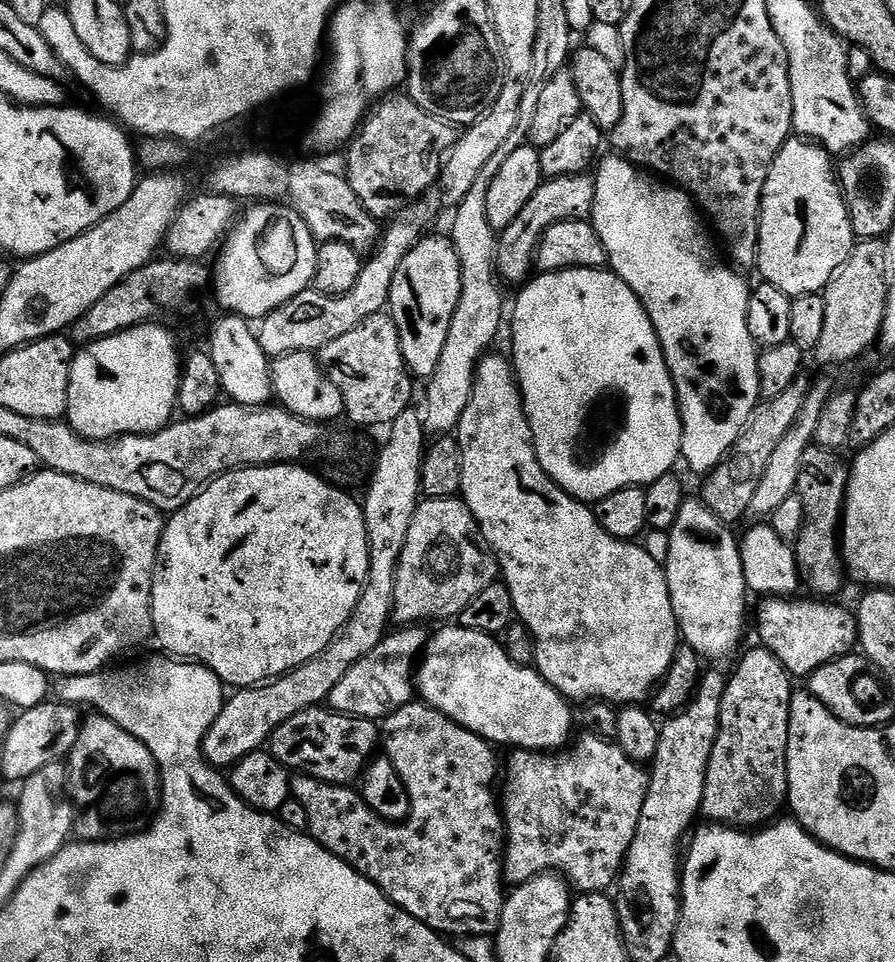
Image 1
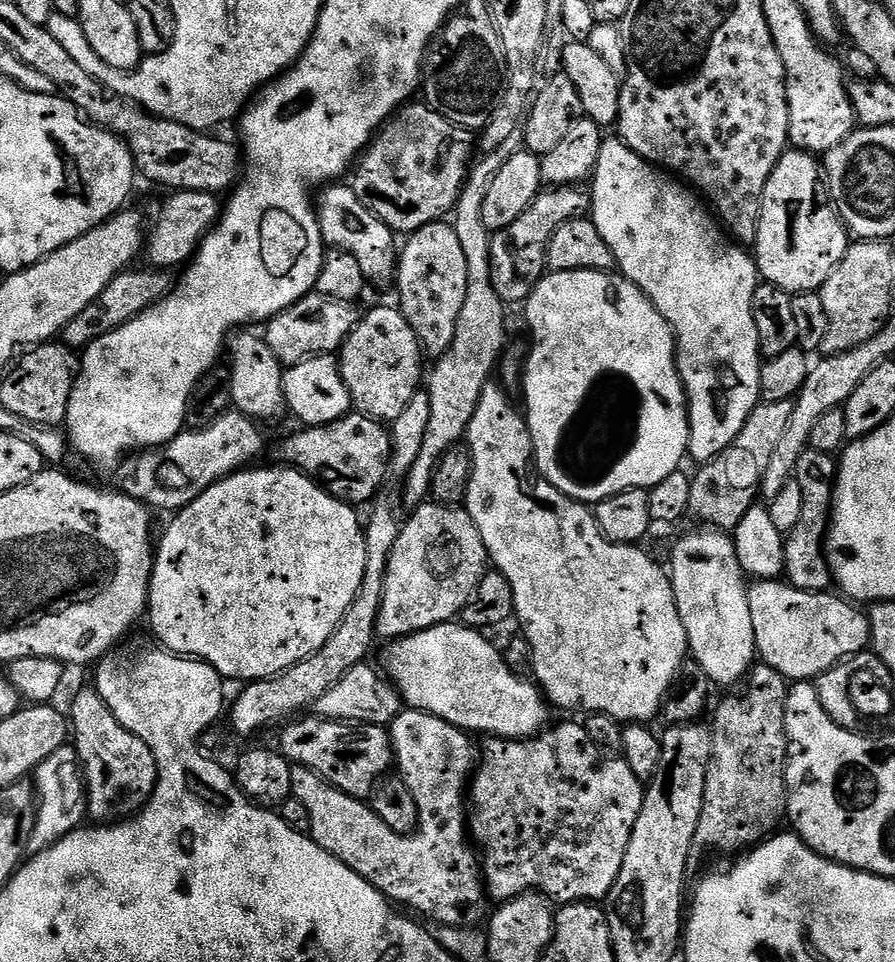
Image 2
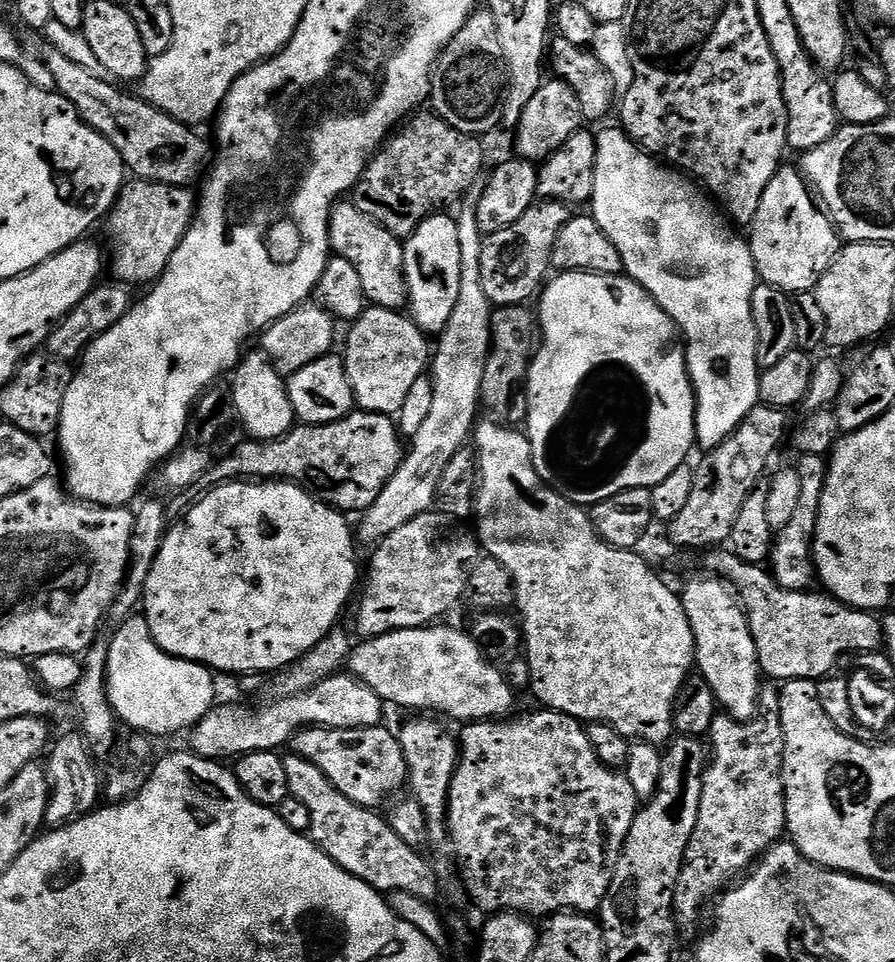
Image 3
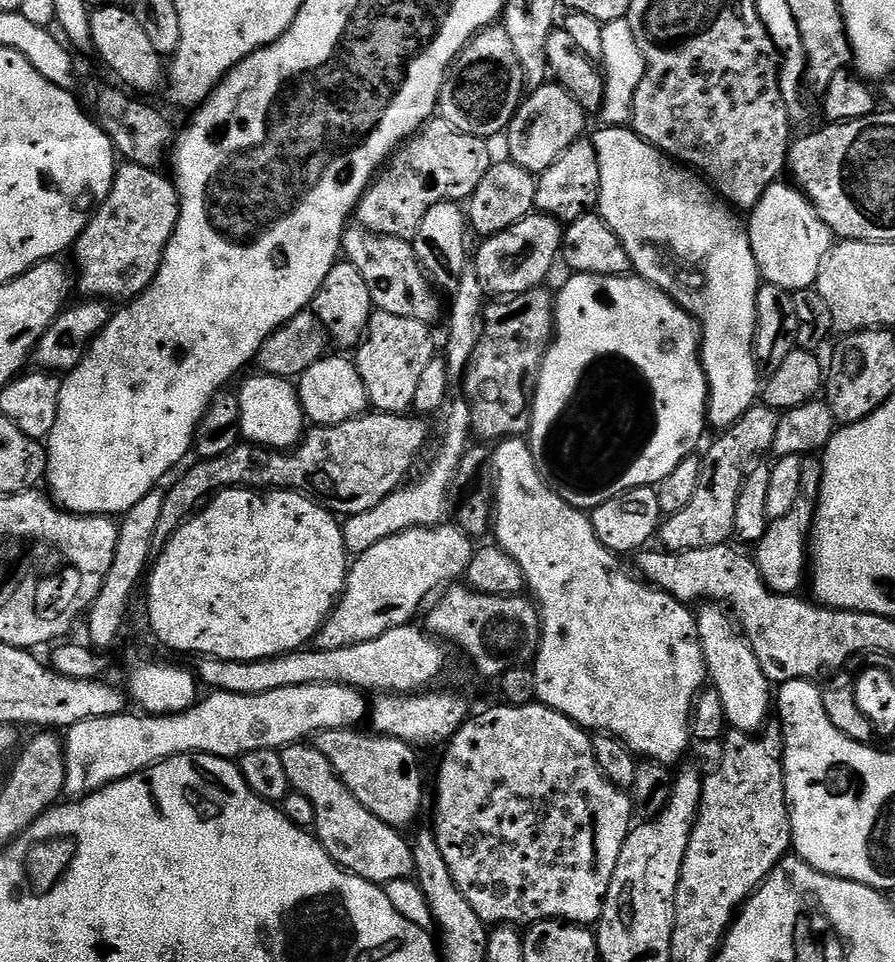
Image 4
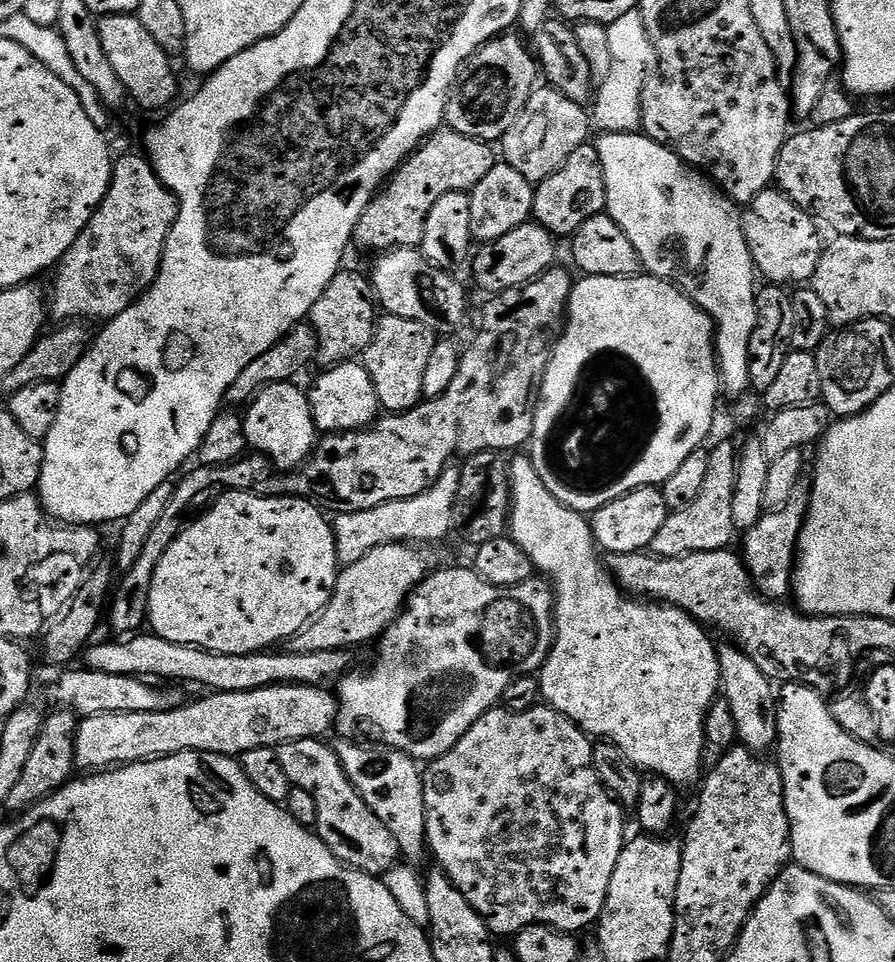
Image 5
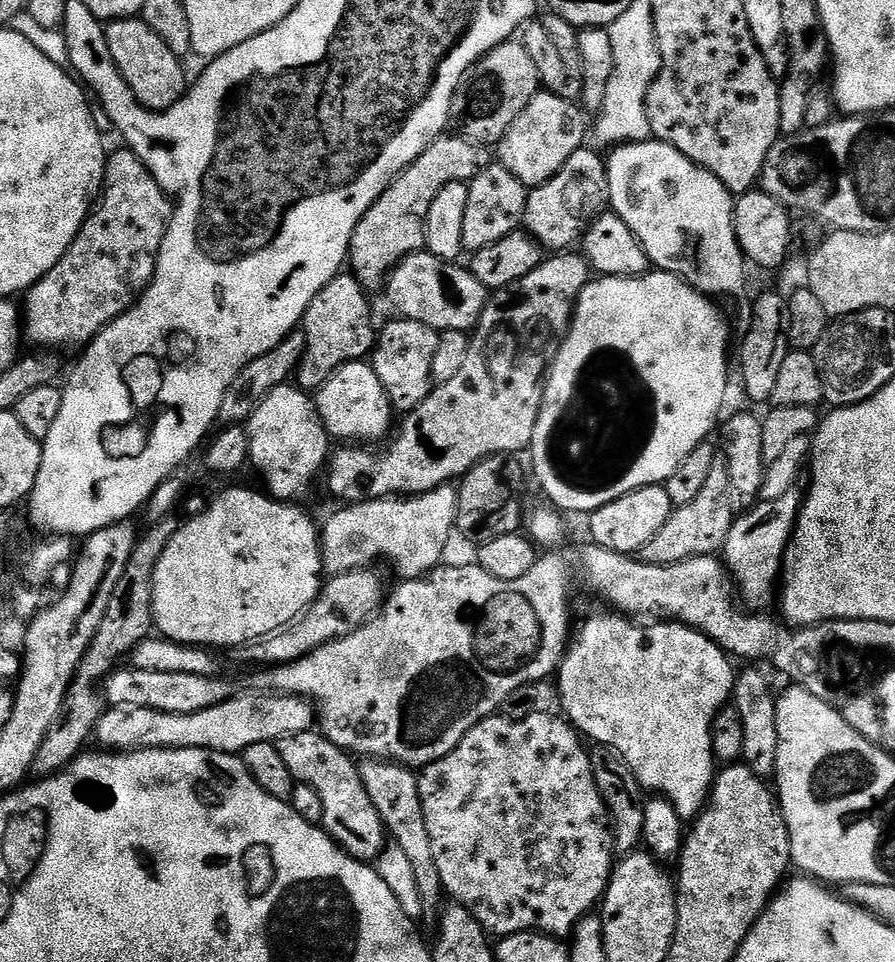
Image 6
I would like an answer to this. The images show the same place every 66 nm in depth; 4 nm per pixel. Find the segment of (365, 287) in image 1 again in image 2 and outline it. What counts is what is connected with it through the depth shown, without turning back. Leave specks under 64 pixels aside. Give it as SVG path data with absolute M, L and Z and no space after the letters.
M309 294L294 302L285 312L278 313L267 321L262 338L270 346L274 358L281 365L301 364L309 356L323 356L335 353L355 330L358 323L358 312L351 303L332 300L328 296Z

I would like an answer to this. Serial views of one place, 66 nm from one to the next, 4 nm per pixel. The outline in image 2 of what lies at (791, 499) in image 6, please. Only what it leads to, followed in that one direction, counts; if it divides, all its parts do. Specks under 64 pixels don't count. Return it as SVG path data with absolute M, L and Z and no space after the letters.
M807 451L798 458L794 479L802 486L802 518L784 542L784 576L798 590L827 592L833 587L832 571L824 554L824 542L832 519L832 491L836 489L837 461L829 453Z

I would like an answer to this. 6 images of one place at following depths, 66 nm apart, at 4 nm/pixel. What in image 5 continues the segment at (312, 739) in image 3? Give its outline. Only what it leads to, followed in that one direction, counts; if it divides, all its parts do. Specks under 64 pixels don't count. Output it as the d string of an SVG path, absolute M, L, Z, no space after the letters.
M337 739L334 747L340 765L346 770L354 790L358 790L362 802L366 802L366 806L374 810L378 822L394 834L401 857L412 866L420 866L424 859L427 861L430 853L426 838L426 798L421 765L397 748L342 739Z

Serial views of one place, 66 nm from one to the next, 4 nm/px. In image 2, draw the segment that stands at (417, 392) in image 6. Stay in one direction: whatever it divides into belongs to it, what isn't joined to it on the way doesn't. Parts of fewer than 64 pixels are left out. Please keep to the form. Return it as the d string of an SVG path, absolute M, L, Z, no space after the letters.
M399 307L372 308L365 316L363 313L355 330L338 350L342 382L350 390L353 409L371 420L396 420L410 406L410 398L421 391L420 356L420 343Z

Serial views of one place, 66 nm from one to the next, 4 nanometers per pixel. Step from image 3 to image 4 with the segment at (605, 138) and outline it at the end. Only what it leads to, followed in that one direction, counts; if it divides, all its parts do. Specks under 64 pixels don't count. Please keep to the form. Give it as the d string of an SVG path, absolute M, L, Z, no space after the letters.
M600 126L590 139L594 150L598 150L598 214L618 234L622 246L626 246L632 272L667 292L699 324L700 361L708 379L707 423L716 430L727 430L757 403L762 392L762 377L756 365L756 295L762 277L754 262L745 221L736 217L739 215L732 205L705 177L665 156L653 144L647 144L631 127Z

